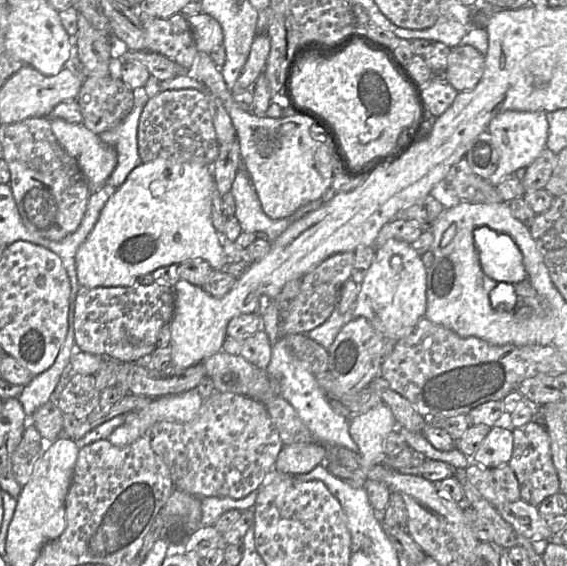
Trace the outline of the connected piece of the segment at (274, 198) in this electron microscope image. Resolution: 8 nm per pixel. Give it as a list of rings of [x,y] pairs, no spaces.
[[[199,51],[188,69],[215,97],[219,98],[236,129],[242,168],[248,173],[263,211],[272,219],[292,215],[303,205],[320,199],[333,181],[334,157],[329,139],[312,120],[299,115],[270,118],[243,110],[234,100],[217,67],[206,52]]]

